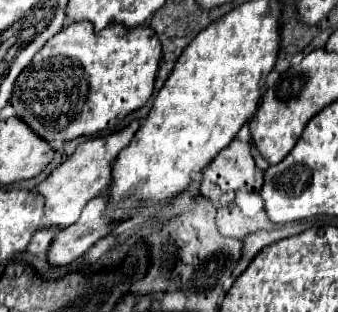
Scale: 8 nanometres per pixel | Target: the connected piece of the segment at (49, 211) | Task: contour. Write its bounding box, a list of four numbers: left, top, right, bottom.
[33,121,139,229]

